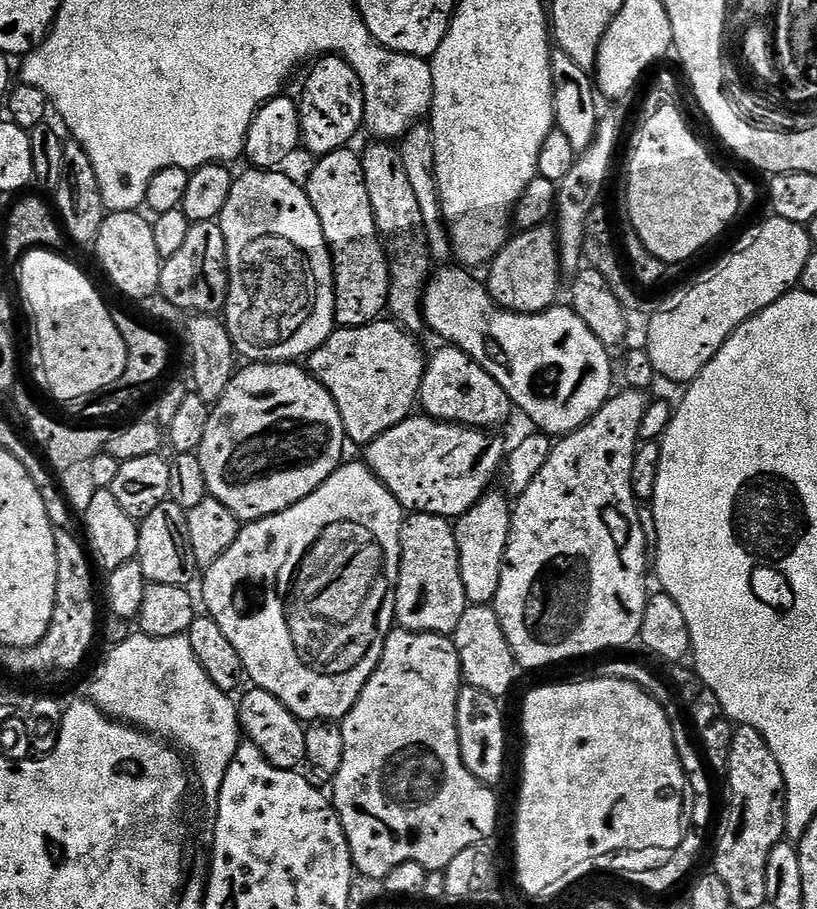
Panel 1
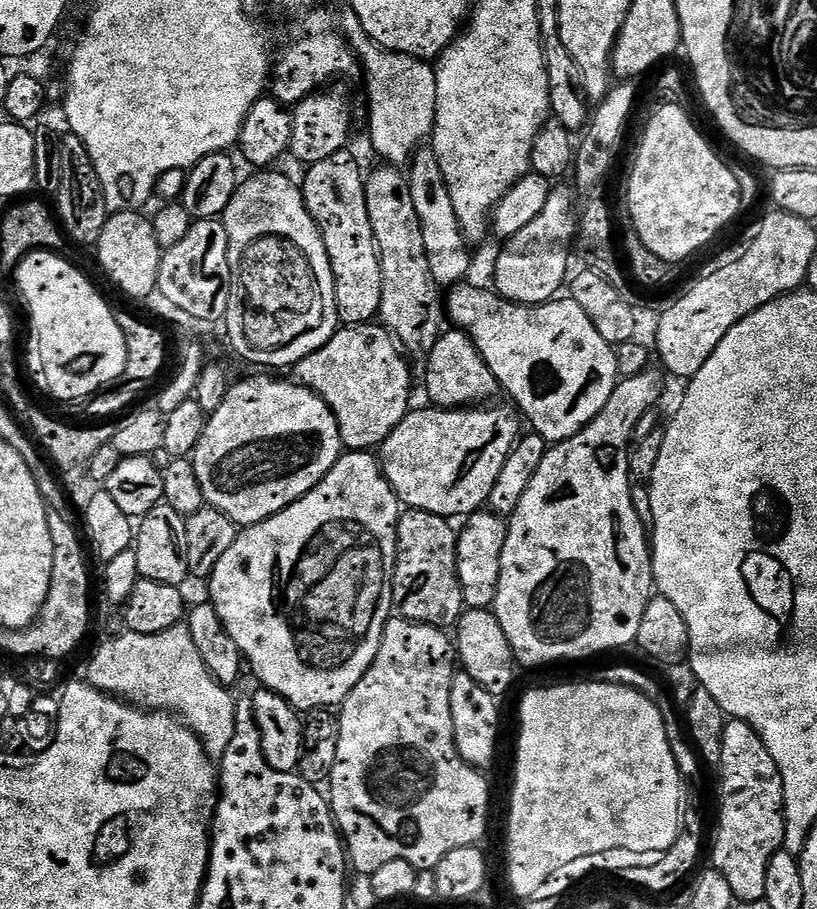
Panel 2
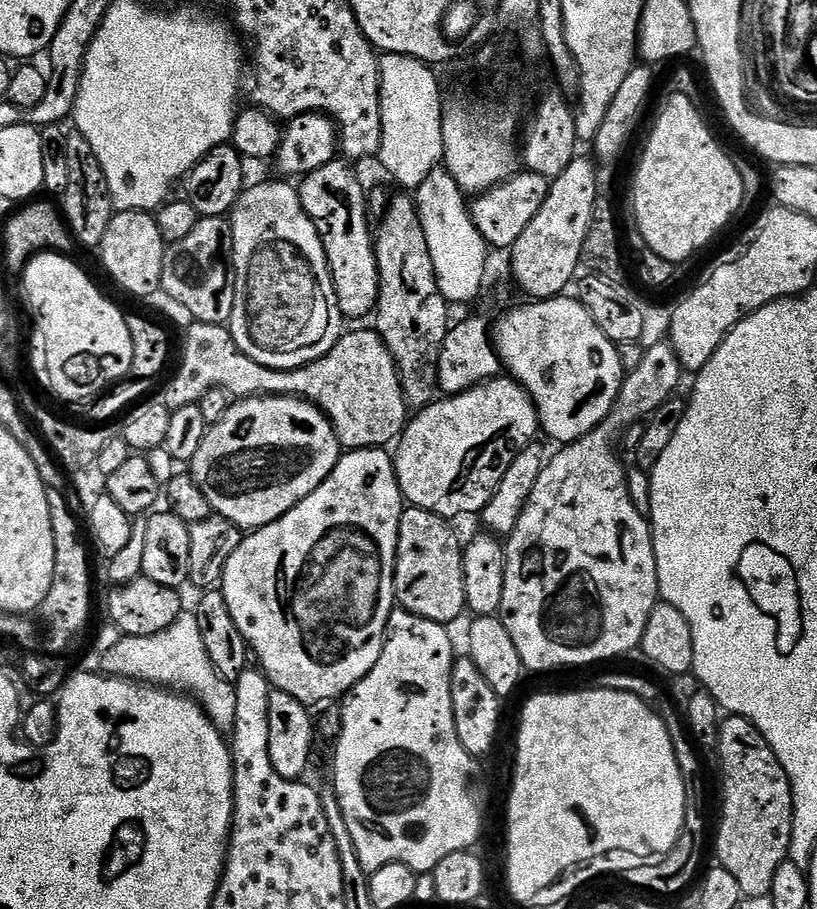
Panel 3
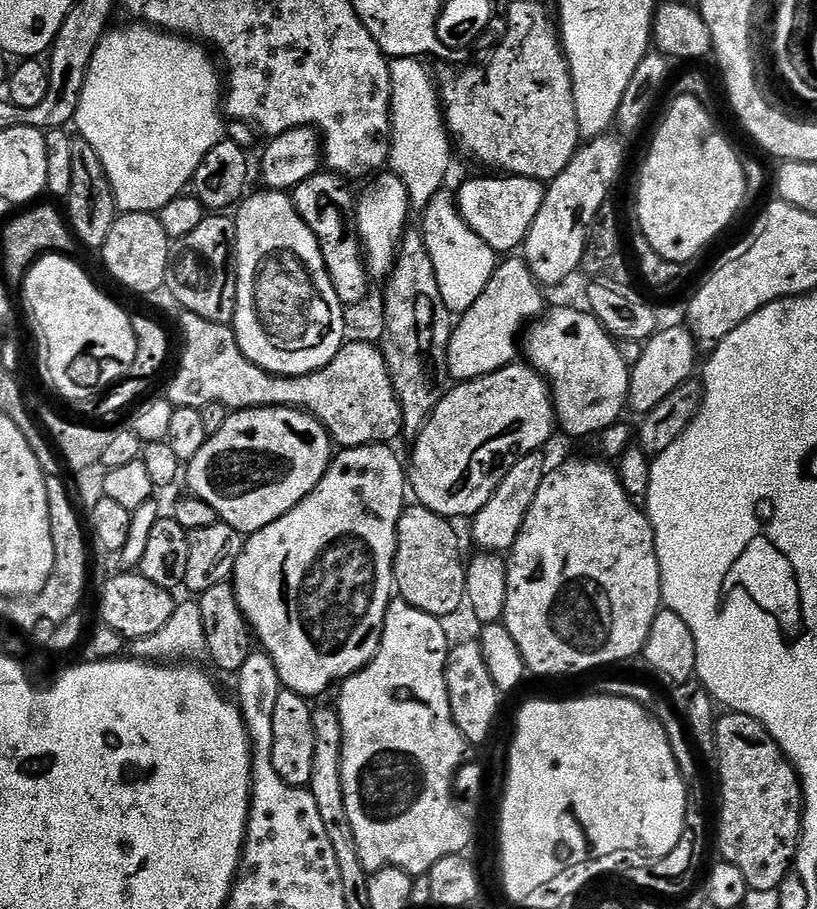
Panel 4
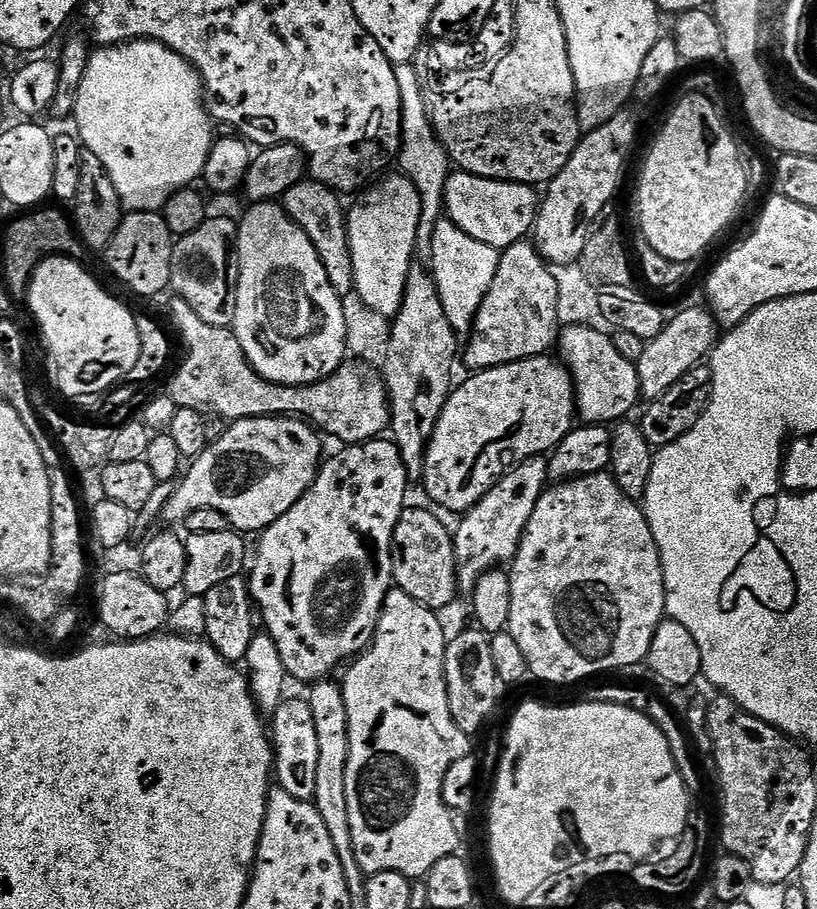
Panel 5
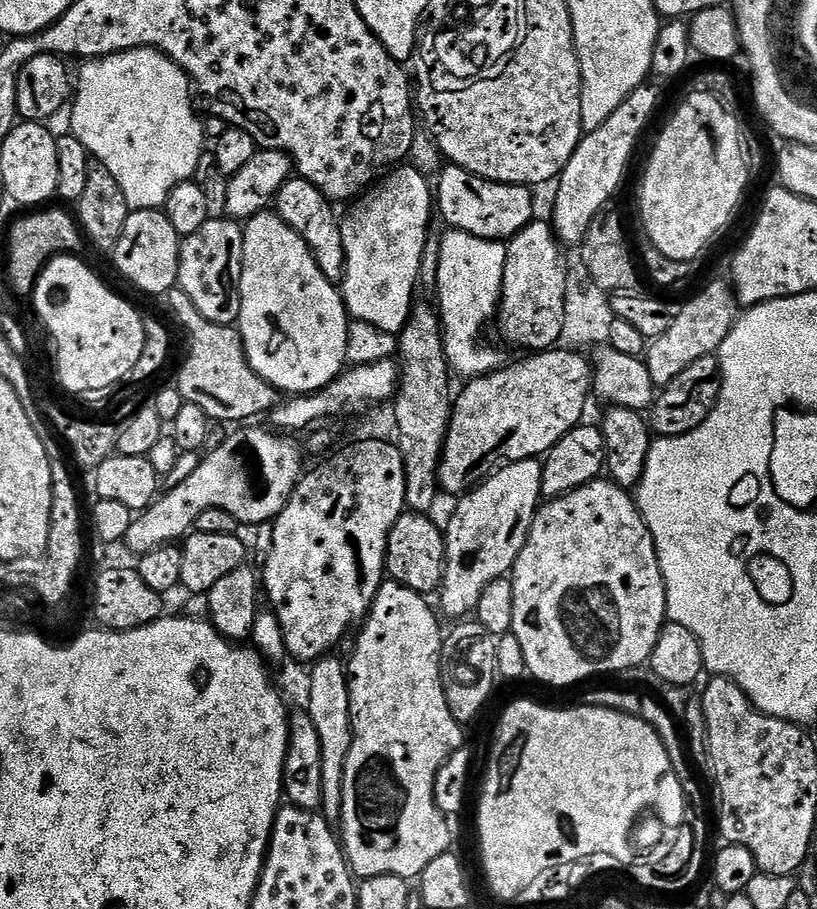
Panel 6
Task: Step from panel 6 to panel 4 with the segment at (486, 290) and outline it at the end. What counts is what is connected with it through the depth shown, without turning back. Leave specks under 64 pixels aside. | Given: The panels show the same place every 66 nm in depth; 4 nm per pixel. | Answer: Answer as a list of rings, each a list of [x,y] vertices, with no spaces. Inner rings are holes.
[[[442,190],[434,197],[422,210],[424,216],[424,229],[422,235],[424,245],[430,254],[430,262],[434,262],[434,278],[438,278],[438,294],[442,302],[446,302],[448,311],[453,314],[459,314],[470,310],[474,306],[474,301],[482,290],[486,290],[486,282],[494,274],[498,263],[498,253],[466,222],[461,218],[459,210],[456,208],[456,201],[453,193],[448,190]]]

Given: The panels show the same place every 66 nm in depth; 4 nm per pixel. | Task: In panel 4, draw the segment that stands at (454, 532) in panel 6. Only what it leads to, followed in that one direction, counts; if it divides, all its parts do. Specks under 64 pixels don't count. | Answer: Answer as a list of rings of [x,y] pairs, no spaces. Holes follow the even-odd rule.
[[[532,452],[519,460],[506,474],[506,478],[502,478],[490,502],[486,502],[486,506],[482,506],[482,510],[478,510],[478,514],[471,517],[472,540],[477,544],[477,549],[504,554],[514,546],[522,530],[522,522],[534,502],[534,494],[538,494],[538,486],[542,486],[546,475],[542,457],[540,452]]]

